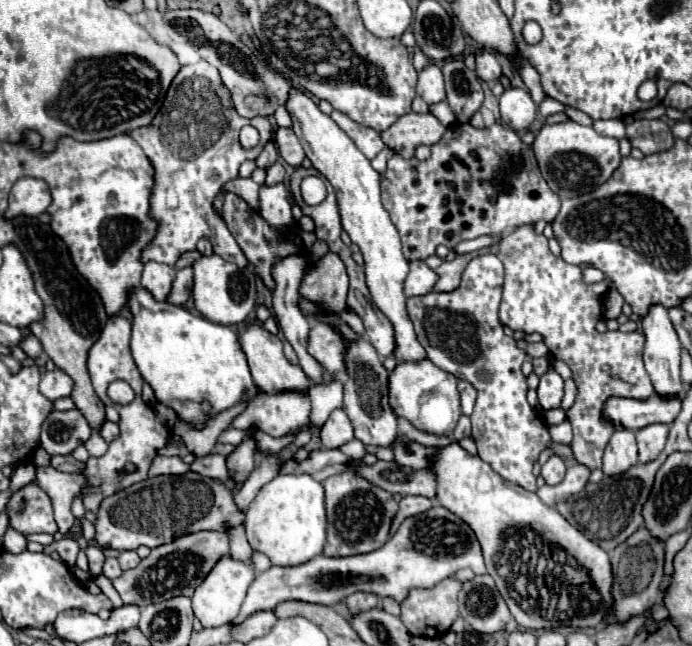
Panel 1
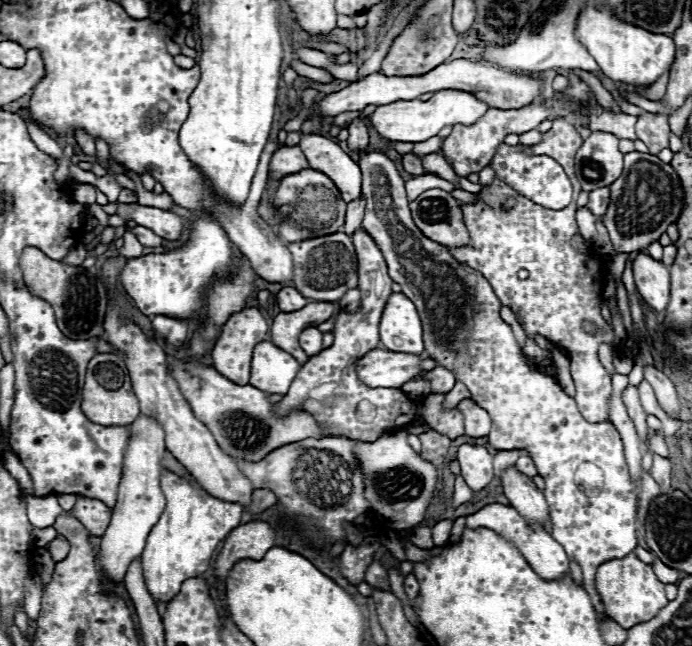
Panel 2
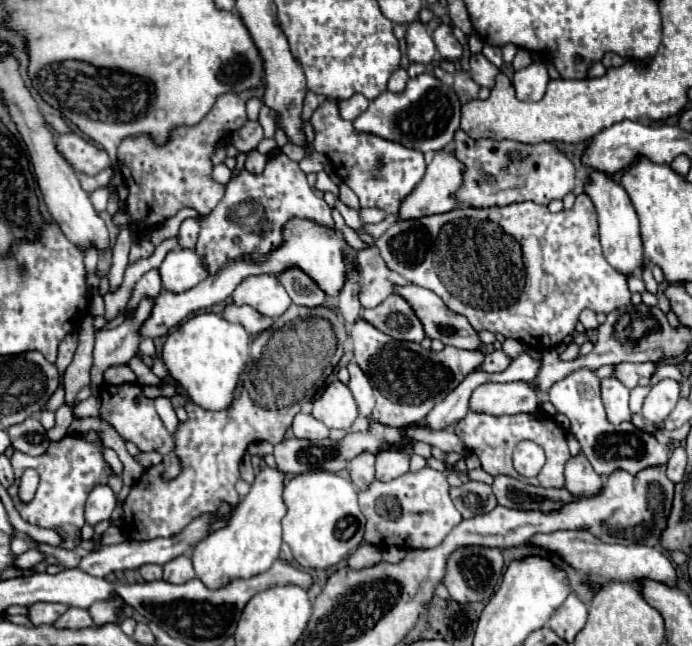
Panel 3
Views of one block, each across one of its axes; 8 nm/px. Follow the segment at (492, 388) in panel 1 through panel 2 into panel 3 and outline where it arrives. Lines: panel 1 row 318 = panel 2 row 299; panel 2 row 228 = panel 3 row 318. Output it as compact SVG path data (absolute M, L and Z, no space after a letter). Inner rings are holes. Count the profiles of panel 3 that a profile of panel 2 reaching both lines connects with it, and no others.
M392 294L376 308L362 310L360 316L396 340L422 342L426 338L418 316L412 312L412 306L402 296Z

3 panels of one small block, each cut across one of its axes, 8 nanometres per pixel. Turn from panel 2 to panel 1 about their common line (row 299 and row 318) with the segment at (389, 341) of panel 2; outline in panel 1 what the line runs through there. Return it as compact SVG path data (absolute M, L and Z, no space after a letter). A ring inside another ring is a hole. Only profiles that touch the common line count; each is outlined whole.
M288 80L290 96L286 102L286 110L292 118L292 130L298 136L300 144L304 146L306 156L310 158L312 166L328 178L332 184L338 208L342 216L342 228L350 234L352 242L358 244L364 256L364 272L366 284L370 288L374 304L390 318L396 330L396 360L398 362L416 362L426 358L424 348L418 344L412 322L406 314L406 296L402 292L404 278L408 274L408 260L402 256L400 250L400 236L390 222L388 212L380 204L380 174L370 166L370 160L356 148L356 144L340 130L340 126L320 112L318 104L304 94L304 90L296 88L292 80Z

